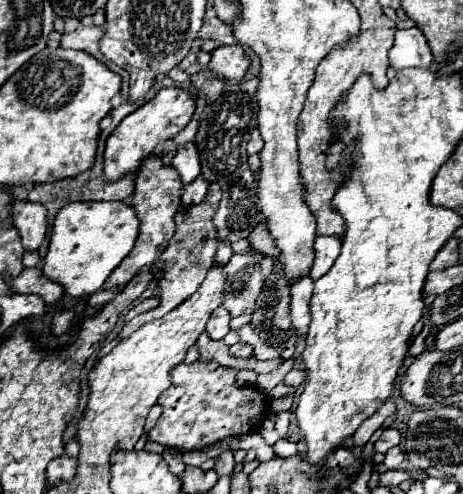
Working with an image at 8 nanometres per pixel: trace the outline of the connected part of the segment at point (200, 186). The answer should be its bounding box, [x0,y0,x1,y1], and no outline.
[182,177,208,207]

